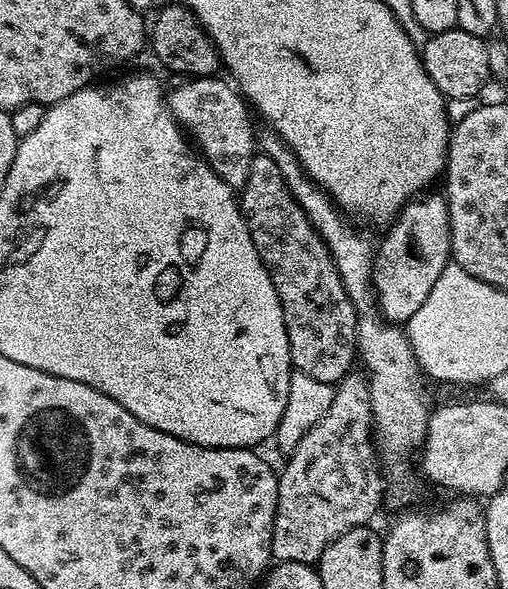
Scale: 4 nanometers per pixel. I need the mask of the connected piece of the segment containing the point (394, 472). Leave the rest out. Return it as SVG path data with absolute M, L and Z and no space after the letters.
M271 131L261 132L258 137L258 149L263 156L278 163L278 171L282 171L286 187L326 243L338 267L338 275L346 287L346 295L356 309L356 352L359 364L364 364L362 369L368 379L374 437L386 466L386 501L387 504L392 504L396 511L403 510L415 502L412 500L420 489L419 483L416 482L417 470L413 461L414 451L423 446L424 436L428 433L430 404L428 405L427 399L424 398L426 374L418 363L407 332L399 324L386 320L376 306L376 291L372 288L374 245L355 229L357 226L345 216L340 206L328 196L328 192L308 178L292 148L278 134Z

